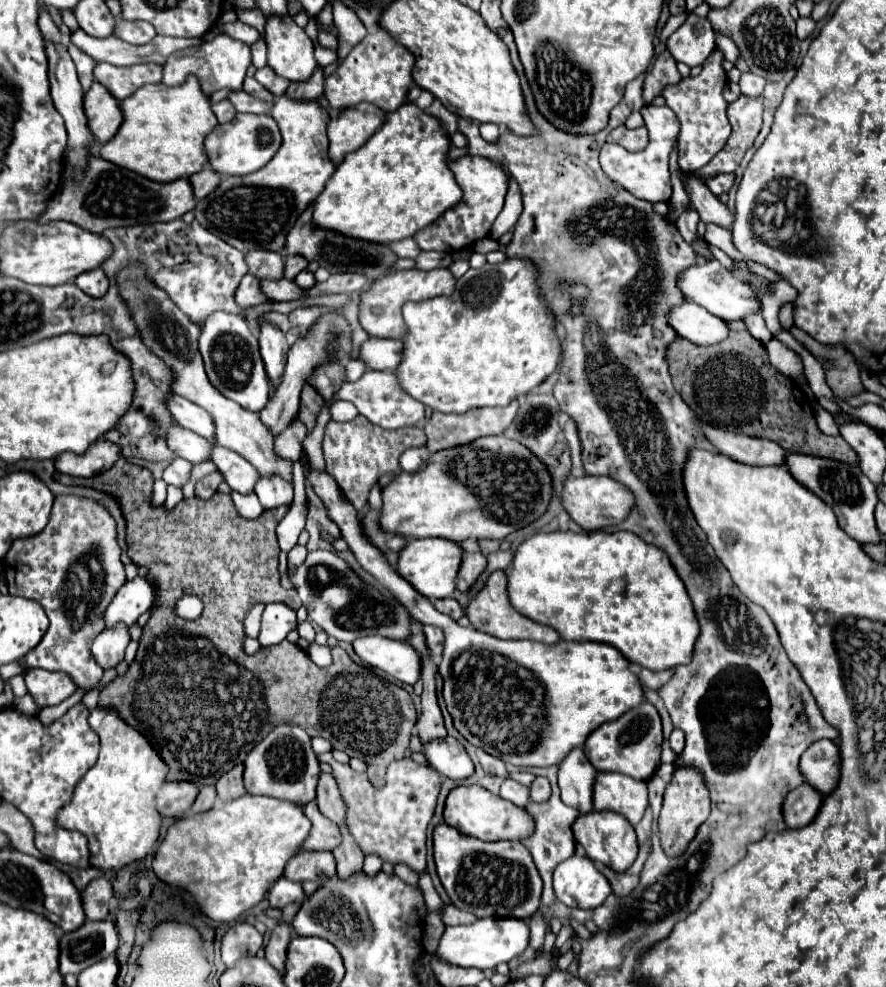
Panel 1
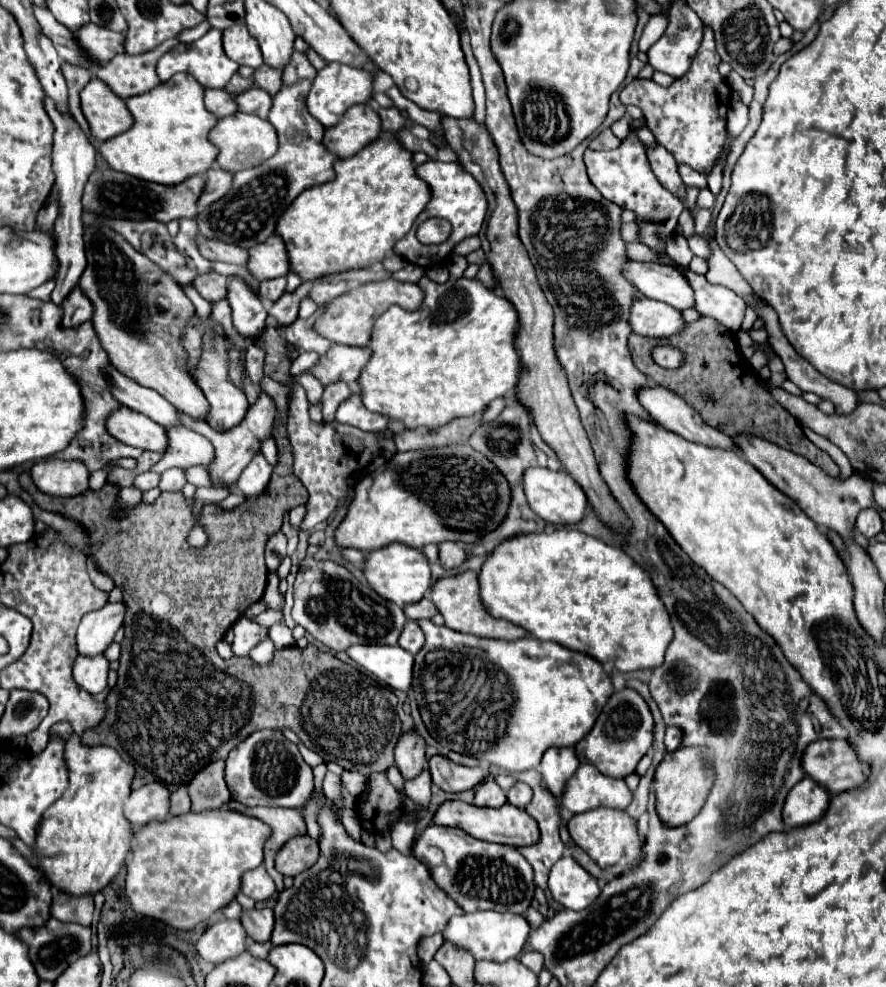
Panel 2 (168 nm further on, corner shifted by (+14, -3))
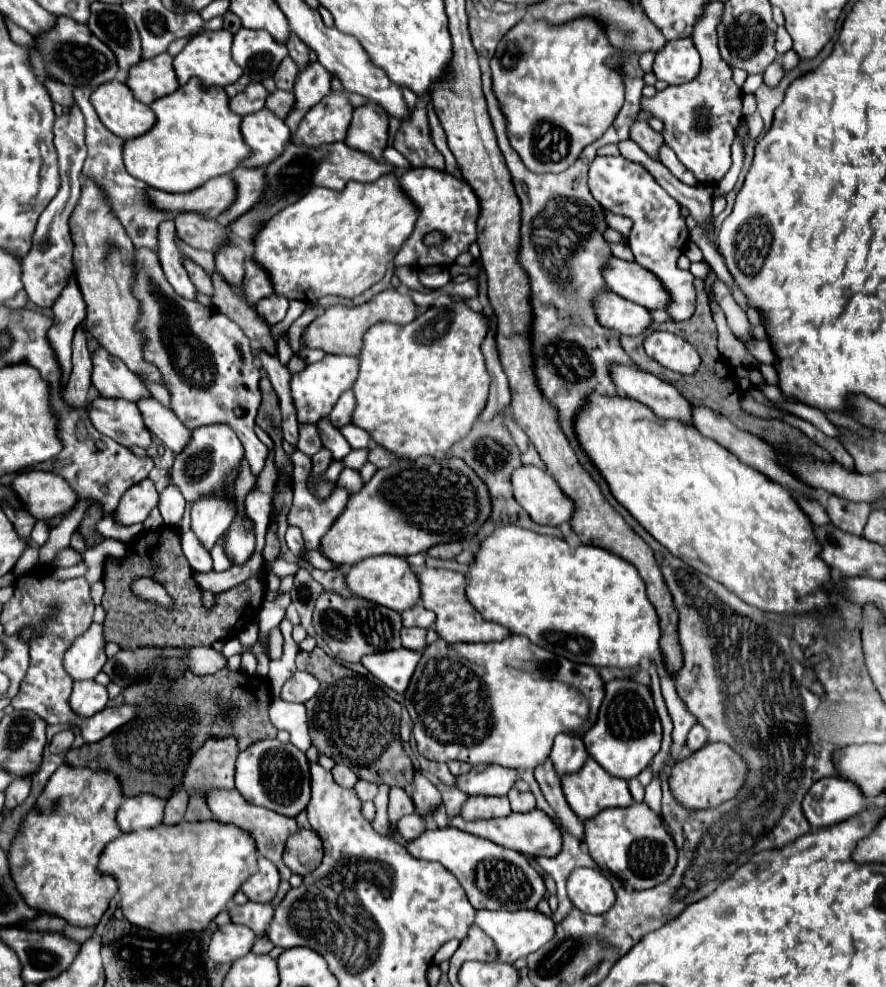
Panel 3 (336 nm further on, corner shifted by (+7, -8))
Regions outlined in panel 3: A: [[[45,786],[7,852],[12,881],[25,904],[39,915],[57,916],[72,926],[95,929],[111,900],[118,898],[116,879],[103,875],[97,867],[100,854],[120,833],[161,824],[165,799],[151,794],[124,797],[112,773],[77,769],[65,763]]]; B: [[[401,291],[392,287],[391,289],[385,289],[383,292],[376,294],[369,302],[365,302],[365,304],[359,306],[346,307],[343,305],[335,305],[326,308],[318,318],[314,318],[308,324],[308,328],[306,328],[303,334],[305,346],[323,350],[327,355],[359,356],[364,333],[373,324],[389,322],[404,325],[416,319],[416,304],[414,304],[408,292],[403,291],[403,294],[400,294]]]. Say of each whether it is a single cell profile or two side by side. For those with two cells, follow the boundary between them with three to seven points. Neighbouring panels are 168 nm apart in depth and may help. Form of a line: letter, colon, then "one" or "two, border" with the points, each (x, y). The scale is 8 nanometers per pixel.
A: two, border (125, 797), (115, 811), (114, 819), (121, 832)
B: one

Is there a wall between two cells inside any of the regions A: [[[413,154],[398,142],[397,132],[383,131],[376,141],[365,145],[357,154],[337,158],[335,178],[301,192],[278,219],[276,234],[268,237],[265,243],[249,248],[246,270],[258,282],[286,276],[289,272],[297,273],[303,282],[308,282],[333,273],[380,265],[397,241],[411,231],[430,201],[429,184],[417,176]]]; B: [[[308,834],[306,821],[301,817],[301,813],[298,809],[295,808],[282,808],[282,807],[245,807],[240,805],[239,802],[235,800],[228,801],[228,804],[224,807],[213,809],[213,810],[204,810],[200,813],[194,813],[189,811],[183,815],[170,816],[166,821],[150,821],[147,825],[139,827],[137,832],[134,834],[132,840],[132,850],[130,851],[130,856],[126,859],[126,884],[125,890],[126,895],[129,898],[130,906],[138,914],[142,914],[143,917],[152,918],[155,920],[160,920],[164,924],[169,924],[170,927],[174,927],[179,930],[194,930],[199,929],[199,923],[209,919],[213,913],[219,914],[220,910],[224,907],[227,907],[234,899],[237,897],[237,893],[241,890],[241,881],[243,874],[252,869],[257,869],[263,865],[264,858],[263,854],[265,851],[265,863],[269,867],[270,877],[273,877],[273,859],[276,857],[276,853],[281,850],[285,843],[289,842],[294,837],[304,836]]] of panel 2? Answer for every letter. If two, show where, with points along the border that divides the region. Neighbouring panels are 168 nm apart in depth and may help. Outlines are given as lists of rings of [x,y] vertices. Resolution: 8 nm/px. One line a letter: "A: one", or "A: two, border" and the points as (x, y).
A: two, border (276, 234), (279, 235), (285, 245), (290, 271)
B: two, border (227, 805), (245, 814), (257, 817), (269, 828), (271, 834), (265, 841), (265, 850)

